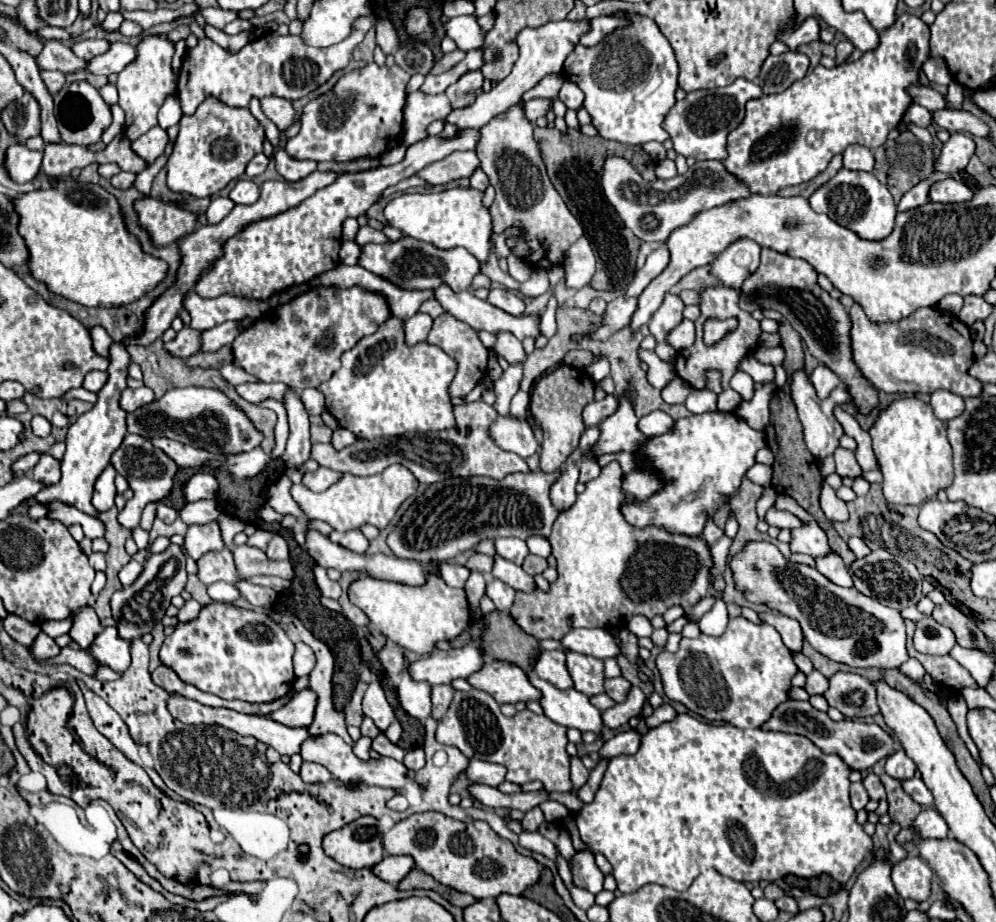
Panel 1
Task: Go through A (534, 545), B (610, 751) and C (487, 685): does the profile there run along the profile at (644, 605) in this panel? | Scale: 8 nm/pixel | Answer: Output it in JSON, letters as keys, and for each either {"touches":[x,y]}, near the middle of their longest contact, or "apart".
{"A":{"touches":[550,546]},"B":"apart","C":"apart"}

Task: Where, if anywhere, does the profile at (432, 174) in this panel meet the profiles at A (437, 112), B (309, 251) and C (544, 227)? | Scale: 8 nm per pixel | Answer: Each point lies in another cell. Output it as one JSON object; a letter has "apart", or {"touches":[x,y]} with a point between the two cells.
{"A":"apart","B":{"touches":[443,158]},"C":{"touches":[477,158]}}

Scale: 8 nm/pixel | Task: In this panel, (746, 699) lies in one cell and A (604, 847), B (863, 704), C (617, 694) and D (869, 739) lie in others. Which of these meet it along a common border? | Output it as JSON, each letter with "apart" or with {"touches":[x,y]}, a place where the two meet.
{"A":{"touches":[742,728]},"B":"apart","C":"apart","D":{"touches":[775,709]}}

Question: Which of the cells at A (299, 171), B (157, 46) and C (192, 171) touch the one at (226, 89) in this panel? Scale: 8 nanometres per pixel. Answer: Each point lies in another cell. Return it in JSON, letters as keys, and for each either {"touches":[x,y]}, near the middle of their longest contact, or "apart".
{"A":"apart","B":{"touches":[176,83]},"C":{"touches":[217,100]}}

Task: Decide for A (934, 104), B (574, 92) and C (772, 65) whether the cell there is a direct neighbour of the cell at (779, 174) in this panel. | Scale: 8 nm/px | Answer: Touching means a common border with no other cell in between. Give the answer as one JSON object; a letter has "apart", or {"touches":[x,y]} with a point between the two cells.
{"A":{"touches":[909,93]},"B":"apart","C":{"touches":[786,88]}}

